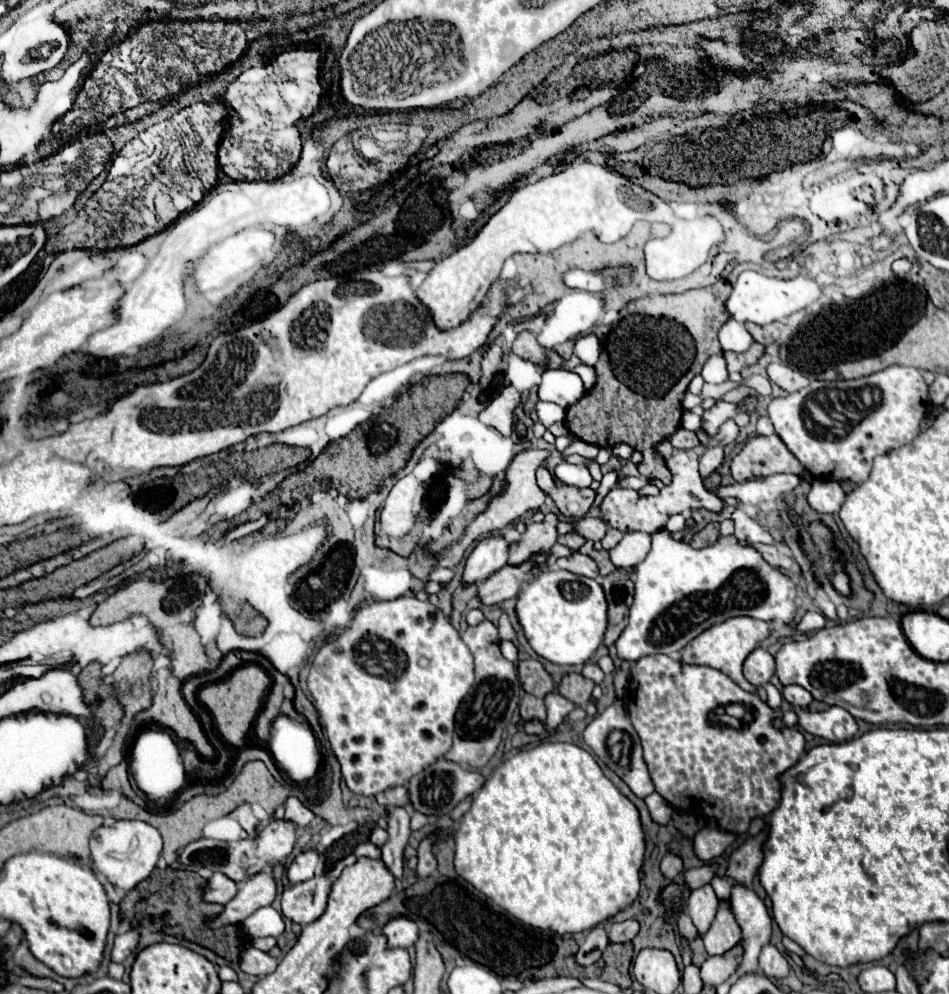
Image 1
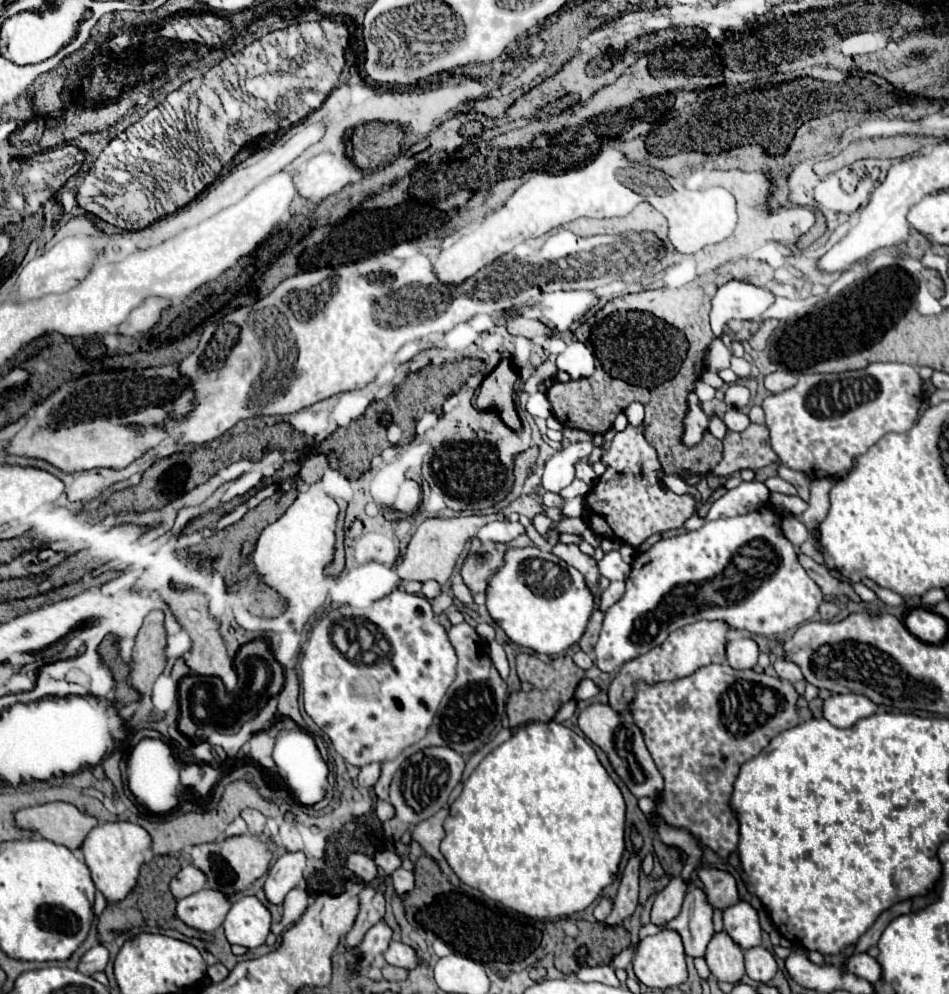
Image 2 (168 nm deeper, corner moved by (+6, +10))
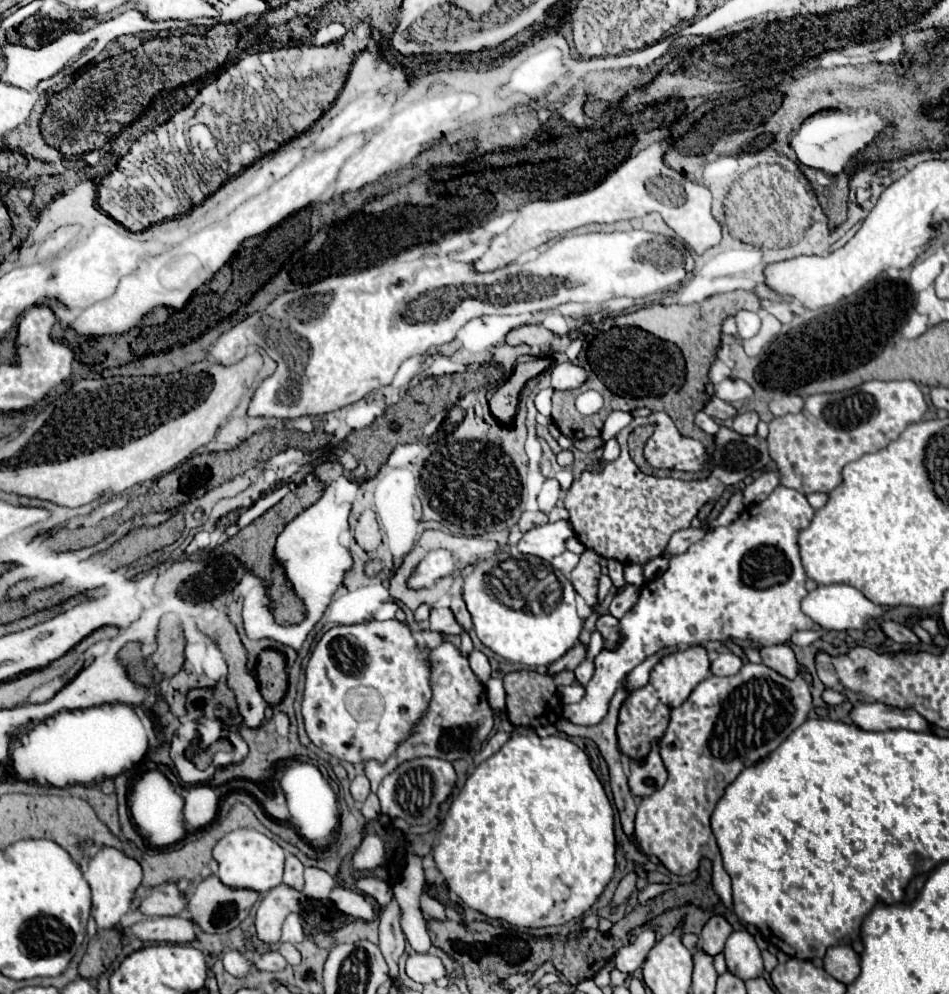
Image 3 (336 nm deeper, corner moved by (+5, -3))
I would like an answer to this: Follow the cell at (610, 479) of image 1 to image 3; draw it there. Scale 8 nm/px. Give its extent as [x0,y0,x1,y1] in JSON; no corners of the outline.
[517,520,575,562]

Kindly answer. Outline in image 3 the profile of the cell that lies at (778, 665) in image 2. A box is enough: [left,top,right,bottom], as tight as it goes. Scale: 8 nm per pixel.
[761,644,799,678]

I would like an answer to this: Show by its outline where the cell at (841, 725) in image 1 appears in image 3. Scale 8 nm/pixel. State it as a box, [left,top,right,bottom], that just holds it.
[849,704,929,732]

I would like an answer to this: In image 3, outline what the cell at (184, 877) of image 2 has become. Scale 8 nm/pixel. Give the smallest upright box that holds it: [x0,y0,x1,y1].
[139,882,187,916]

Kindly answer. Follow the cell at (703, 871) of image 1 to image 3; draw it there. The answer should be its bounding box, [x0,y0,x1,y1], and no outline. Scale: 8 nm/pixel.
[615,928,655,974]

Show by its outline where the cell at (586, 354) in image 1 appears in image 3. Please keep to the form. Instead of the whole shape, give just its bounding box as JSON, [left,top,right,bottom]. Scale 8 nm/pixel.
[551,362,587,390]

